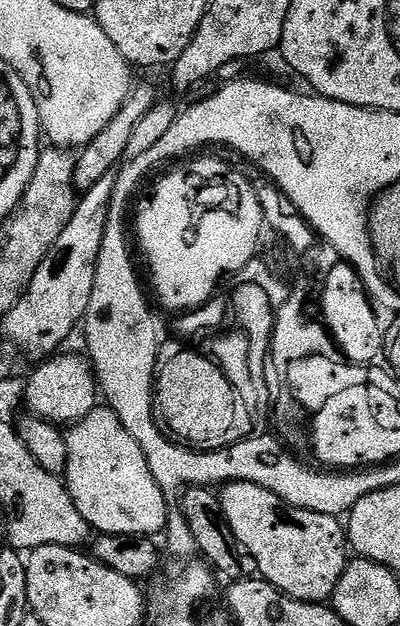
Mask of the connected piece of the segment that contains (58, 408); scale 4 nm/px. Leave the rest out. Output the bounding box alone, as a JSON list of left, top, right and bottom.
[25,354,97,425]

